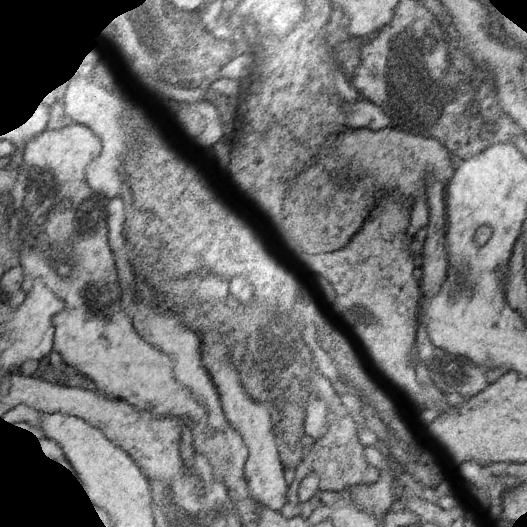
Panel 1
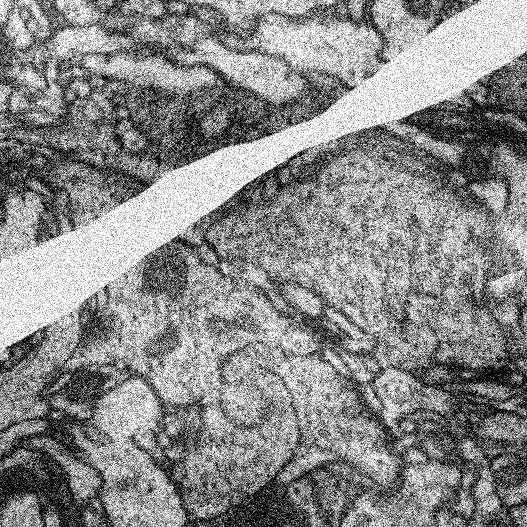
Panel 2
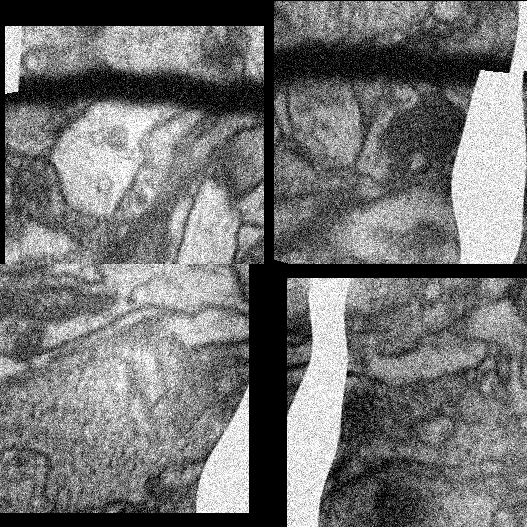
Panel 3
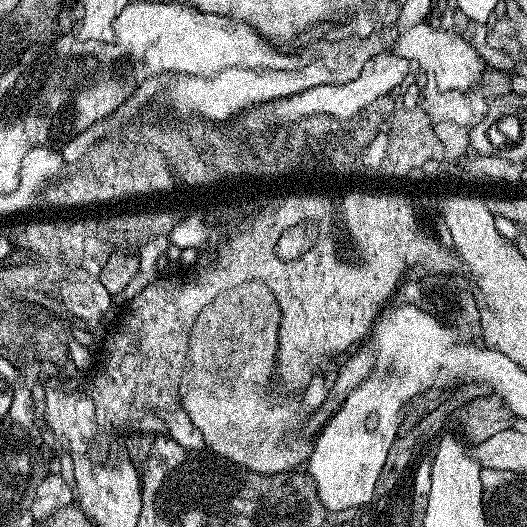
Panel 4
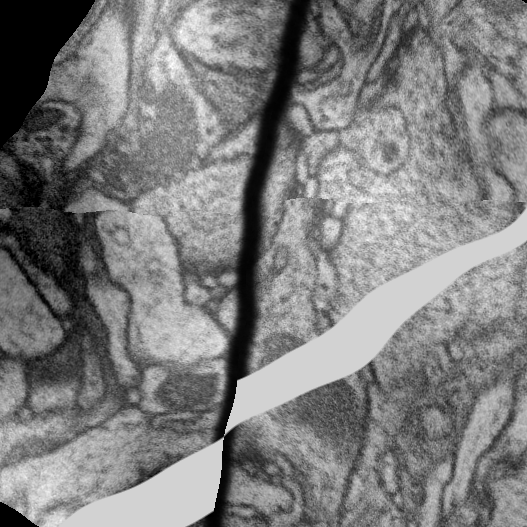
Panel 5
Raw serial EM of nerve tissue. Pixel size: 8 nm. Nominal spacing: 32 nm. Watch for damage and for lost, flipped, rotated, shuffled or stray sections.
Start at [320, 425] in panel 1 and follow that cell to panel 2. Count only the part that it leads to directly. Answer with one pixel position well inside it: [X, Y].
[133, 141]

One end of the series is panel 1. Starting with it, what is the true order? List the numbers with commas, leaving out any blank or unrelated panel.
1, 4, 3, 2, 5

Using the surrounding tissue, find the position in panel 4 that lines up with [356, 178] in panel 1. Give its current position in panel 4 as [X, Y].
[230, 386]

